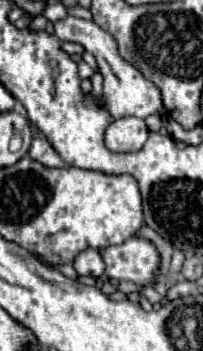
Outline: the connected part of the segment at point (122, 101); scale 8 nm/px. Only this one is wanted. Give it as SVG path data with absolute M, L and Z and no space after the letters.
M66 16L64 20L58 20L54 24L54 30L62 42L76 42L76 44L84 46L84 50L94 54L94 58L100 66L100 74L104 78L104 104L108 106L108 112L112 114L112 118L116 118L116 120L126 118L126 116L146 118L150 114L162 114L164 112L158 88L150 80L146 80L132 64L128 64L126 60L120 58L114 38L110 34L106 34L100 26L96 26L94 22L82 20L82 18Z

